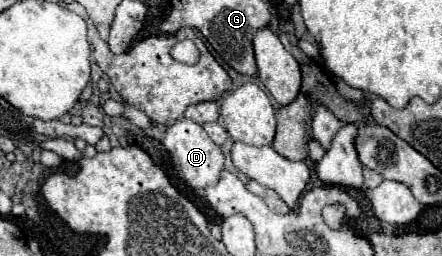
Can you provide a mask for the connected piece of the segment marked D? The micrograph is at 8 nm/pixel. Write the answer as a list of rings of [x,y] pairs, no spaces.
[[[180,119],[166,129],[162,145],[170,153],[180,179],[186,185],[190,185],[192,189],[204,189],[204,187],[214,185],[218,181],[220,171],[224,167],[224,155],[220,151],[220,147],[212,139],[208,139],[208,133],[202,129],[202,125],[198,125],[190,119]]]

